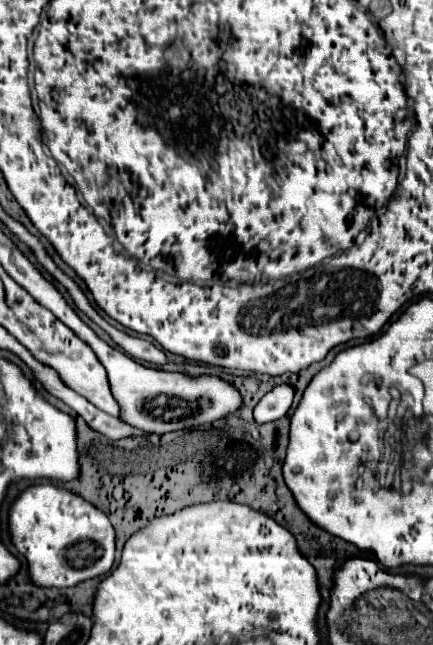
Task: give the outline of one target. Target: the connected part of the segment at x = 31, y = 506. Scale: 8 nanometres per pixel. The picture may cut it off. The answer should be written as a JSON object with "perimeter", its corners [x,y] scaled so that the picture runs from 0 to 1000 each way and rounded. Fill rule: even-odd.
{"perimeter":[[[79,750],[51,760],[23,784],[18,822],[37,853],[65,871],[65,893],[79,909],[92,912],[166,912],[180,902],[249,890],[263,874],[263,819],[240,794],[189,769],[134,757],[125,750]]]}

